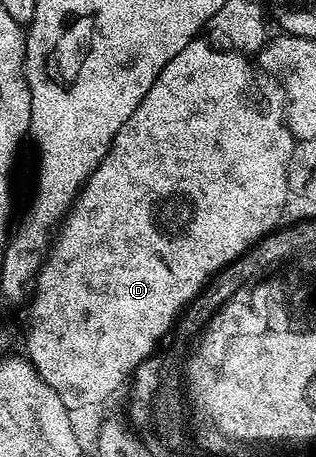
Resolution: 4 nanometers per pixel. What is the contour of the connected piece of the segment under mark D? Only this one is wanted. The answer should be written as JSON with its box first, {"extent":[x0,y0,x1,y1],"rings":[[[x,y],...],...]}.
{"extent":[24,40,296,412],"rings":[[[206,40],[190,42],[184,52],[178,53],[175,58],[168,60],[168,64],[164,64],[152,88],[148,88],[148,96],[140,100],[136,112],[132,112],[124,128],[116,132],[104,160],[100,160],[97,168],[90,173],[53,235],[28,298],[30,311],[26,314],[24,354],[44,384],[48,384],[48,388],[52,388],[52,392],[64,400],[71,412],[90,410],[93,406],[108,401],[121,386],[123,389],[136,367],[158,349],[163,339],[171,333],[170,325],[179,321],[182,311],[202,291],[211,277],[230,263],[241,259],[256,238],[268,233],[281,220],[282,213],[286,210],[286,197],[292,194],[288,186],[288,160],[292,160],[296,139],[284,117],[281,97],[278,99],[274,94],[266,94],[259,102],[254,99],[254,74],[256,75],[255,67],[247,55],[231,50],[217,50]]]}

